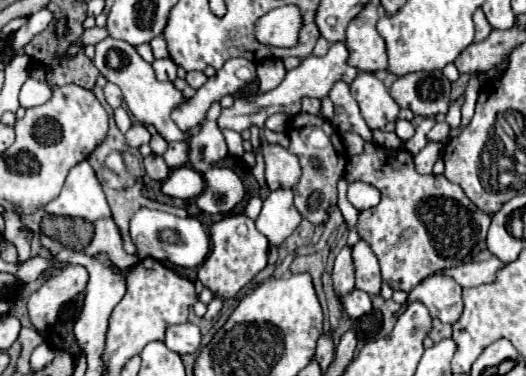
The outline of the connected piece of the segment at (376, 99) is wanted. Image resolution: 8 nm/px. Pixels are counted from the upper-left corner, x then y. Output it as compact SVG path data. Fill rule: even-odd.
M360 71L350 83L350 91L370 129L382 129L388 121L398 117L398 103L390 97L388 89L374 73Z

